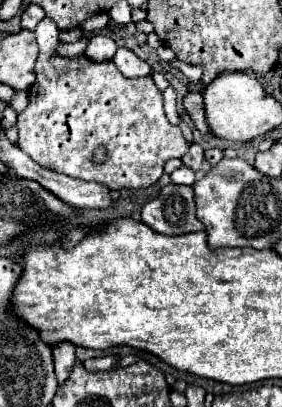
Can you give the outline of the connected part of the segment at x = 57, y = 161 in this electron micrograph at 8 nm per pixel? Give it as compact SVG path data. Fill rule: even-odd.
M44 18L36 26L36 38L40 46L40 56L36 62L36 82L28 90L30 104L18 114L18 146L40 166L54 172L62 172L78 180L98 180L110 190L122 188L148 188L158 182L164 174L164 164L170 158L182 158L188 152L188 144L178 126L172 126L164 116L162 94L154 86L152 76L126 78L112 62L94 62L86 56L62 58L56 54L58 28L50 18ZM104 146L108 158L104 164L96 166L92 162L92 152Z

